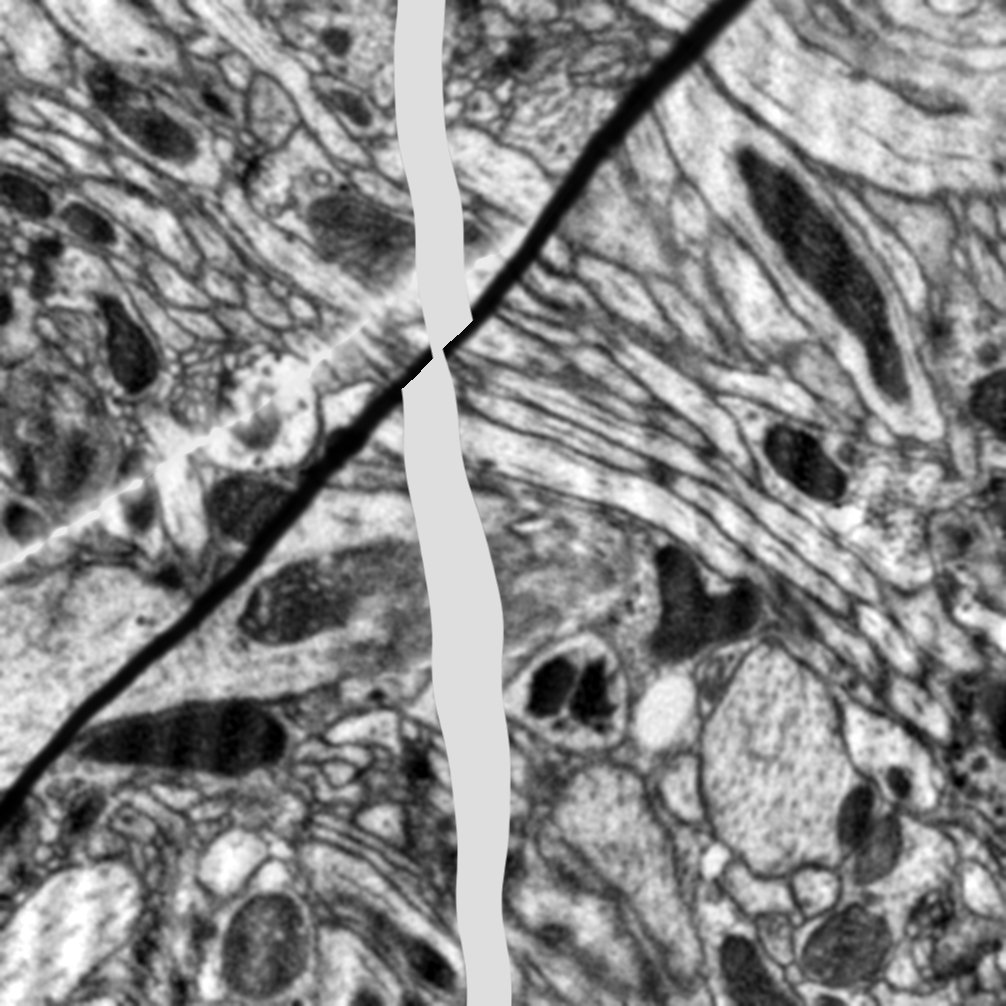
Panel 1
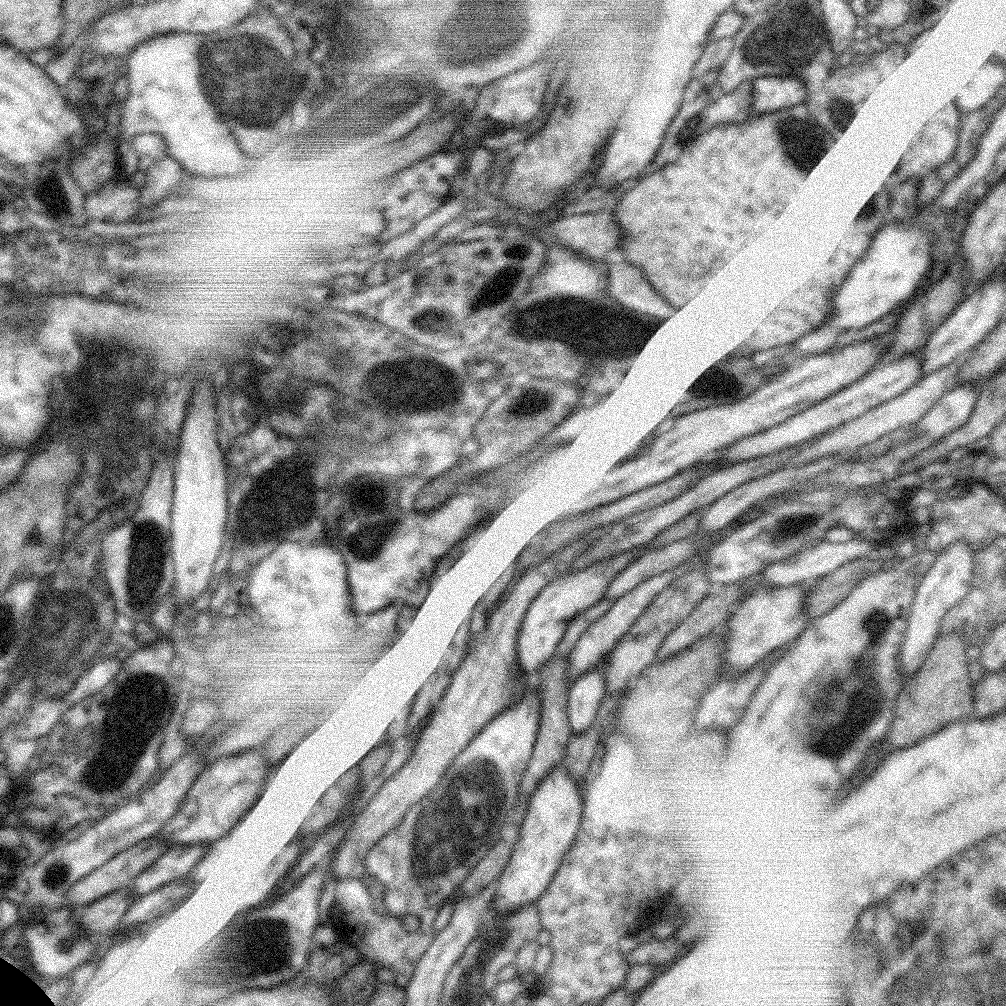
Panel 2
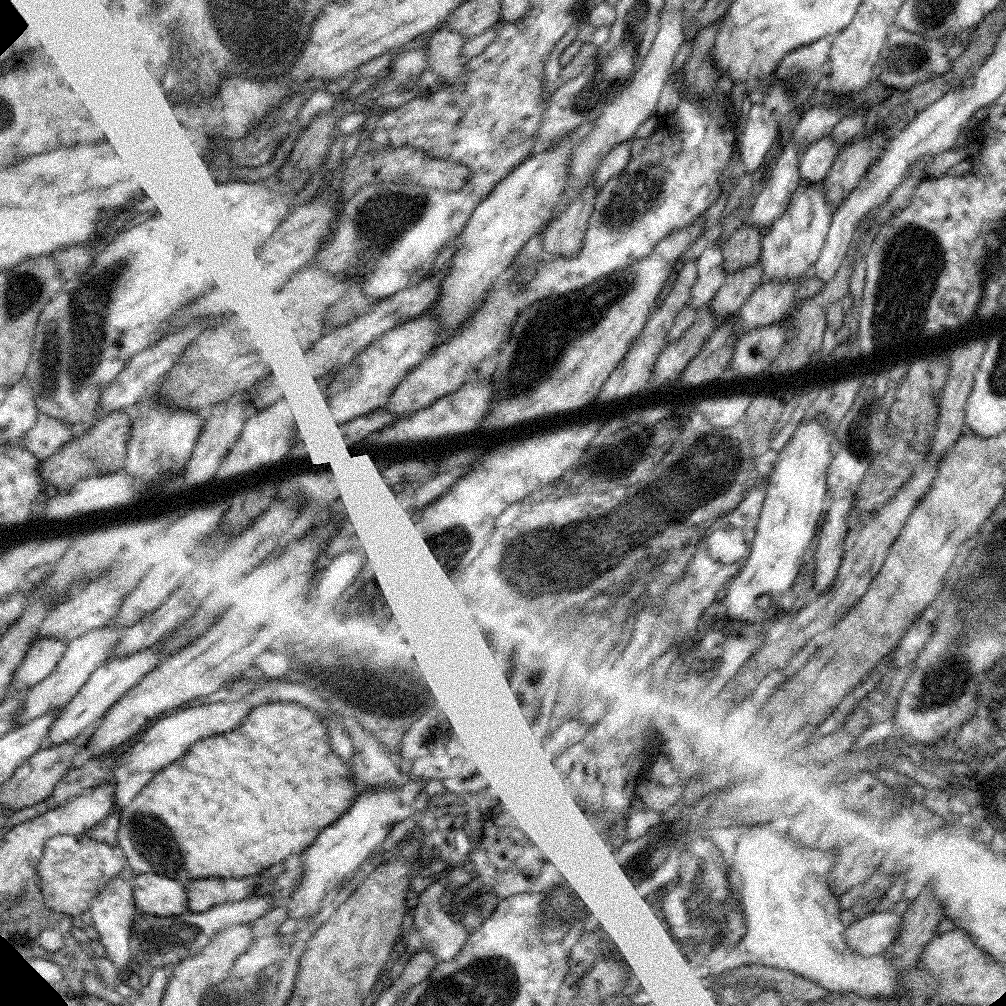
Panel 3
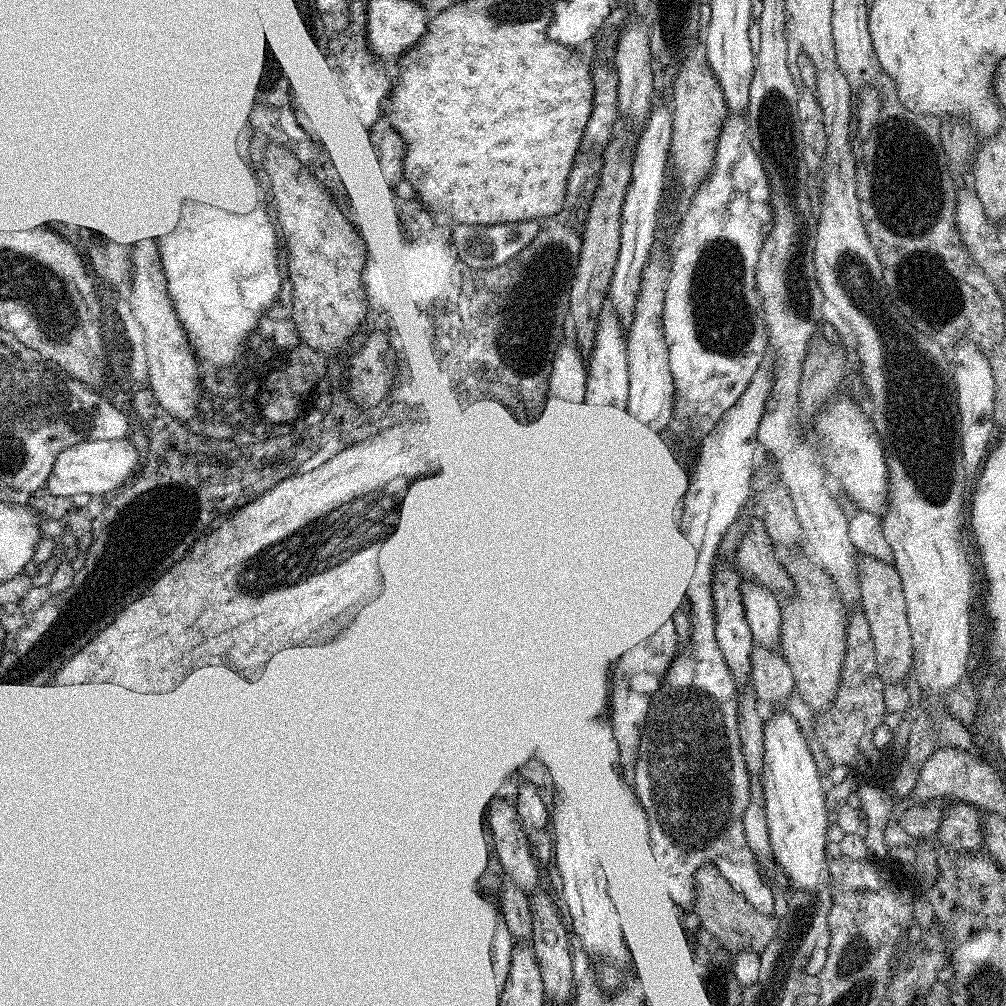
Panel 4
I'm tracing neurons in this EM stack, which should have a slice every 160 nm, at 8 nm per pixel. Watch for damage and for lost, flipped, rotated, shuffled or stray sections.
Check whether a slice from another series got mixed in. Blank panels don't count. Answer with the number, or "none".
none

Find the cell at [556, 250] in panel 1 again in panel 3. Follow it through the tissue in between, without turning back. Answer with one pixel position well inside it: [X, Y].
[358, 388]

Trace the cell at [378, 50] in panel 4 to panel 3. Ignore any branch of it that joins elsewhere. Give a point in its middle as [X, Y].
[159, 895]

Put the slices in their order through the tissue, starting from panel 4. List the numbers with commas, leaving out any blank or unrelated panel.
4, 1, 2, 3

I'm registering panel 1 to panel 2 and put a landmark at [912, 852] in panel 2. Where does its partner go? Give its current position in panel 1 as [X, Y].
[855, 93]

